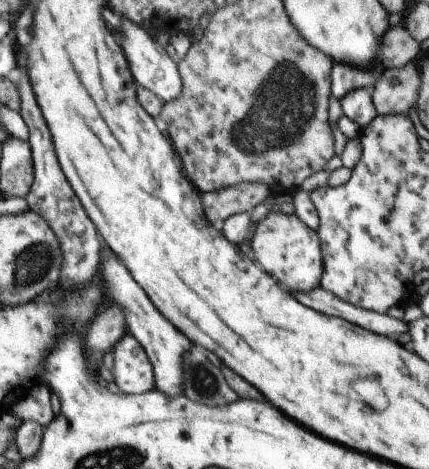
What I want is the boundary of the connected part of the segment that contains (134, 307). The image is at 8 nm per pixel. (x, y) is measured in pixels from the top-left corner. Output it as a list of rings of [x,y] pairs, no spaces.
[[[104,239],[104,261],[102,261],[102,267],[100,267],[100,275],[102,275],[102,281],[104,281],[106,289],[108,289],[108,297],[114,299],[112,303],[122,307],[122,311],[126,315],[126,325],[130,329],[130,334],[140,341],[140,345],[143,345],[148,357],[152,359],[152,365],[155,366],[156,390],[160,389],[168,397],[178,397],[178,393],[186,395],[184,393],[182,355],[192,345],[192,341],[184,333],[180,333],[156,309],[156,305],[146,295],[146,291],[132,279],[130,271],[118,261],[114,251],[106,245],[106,239]]]

